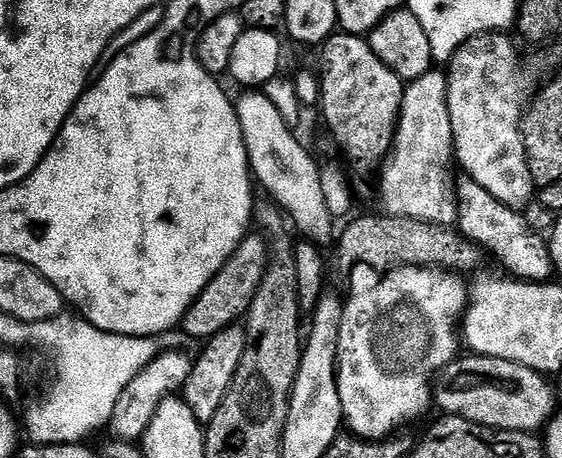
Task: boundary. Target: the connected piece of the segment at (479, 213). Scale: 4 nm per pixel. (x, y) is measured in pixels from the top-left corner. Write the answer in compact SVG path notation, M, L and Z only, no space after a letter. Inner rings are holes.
M460 177L454 183L454 203L456 199L456 219L458 229L470 241L474 241L487 252L496 254L496 259L505 267L509 276L524 281L529 278L528 271L520 264L520 251L524 255L532 255L536 250L541 250L542 239L528 228L528 223L523 219L519 210L491 199L486 189L470 178ZM460 222L460 223L459 223Z

